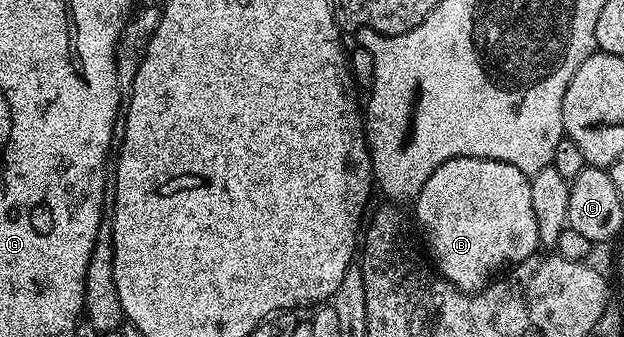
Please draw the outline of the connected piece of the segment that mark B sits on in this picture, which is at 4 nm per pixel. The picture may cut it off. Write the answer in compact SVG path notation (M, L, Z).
M452 158L432 170L412 207L434 255L432 264L437 275L462 292L482 291L507 266L519 264L539 251L530 177L508 162Z

